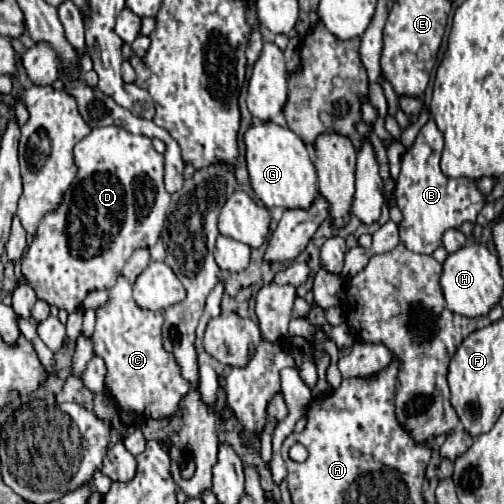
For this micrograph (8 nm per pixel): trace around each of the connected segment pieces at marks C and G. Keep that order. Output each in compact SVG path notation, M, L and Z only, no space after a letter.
M119 277L109 289L109 297L109 305L97 309L93 333L95 355L99 355L107 367L107 397L115 401L119 411L135 415L137 423L175 415L179 411L179 401L191 391L191 383L183 377L175 357L163 349L163 315L141 309L135 303L131 283L125 277Z
M273 121L255 123L245 133L245 163L251 177L251 185L265 207L275 209L307 209L317 197L317 173L307 151L307 145L289 129L279 127Z

